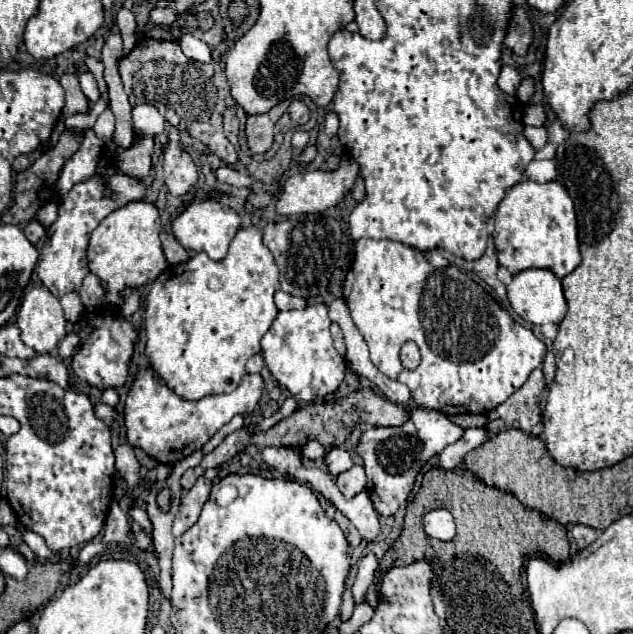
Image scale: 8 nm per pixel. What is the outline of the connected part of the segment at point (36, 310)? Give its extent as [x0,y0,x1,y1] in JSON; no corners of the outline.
[16,286,66,354]

